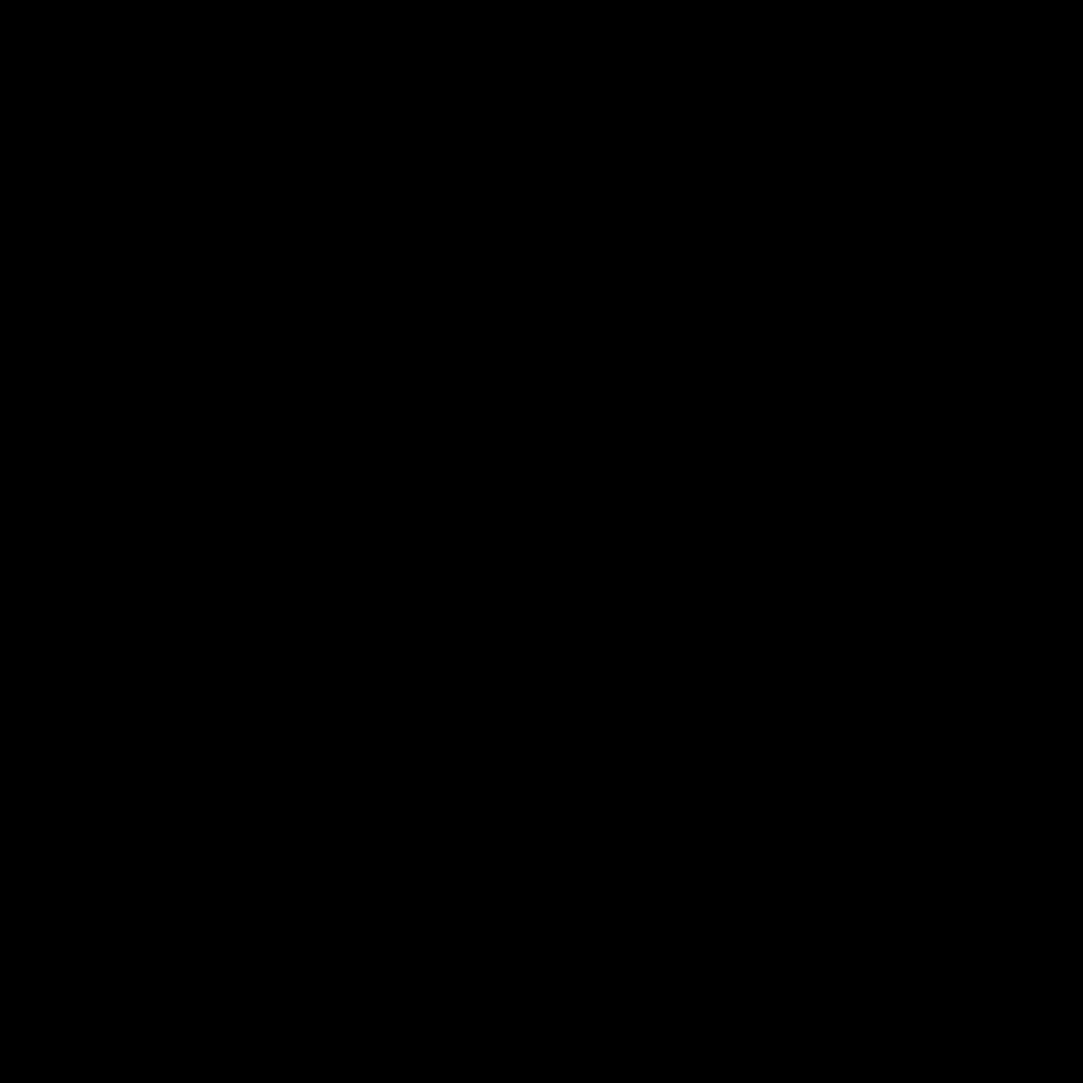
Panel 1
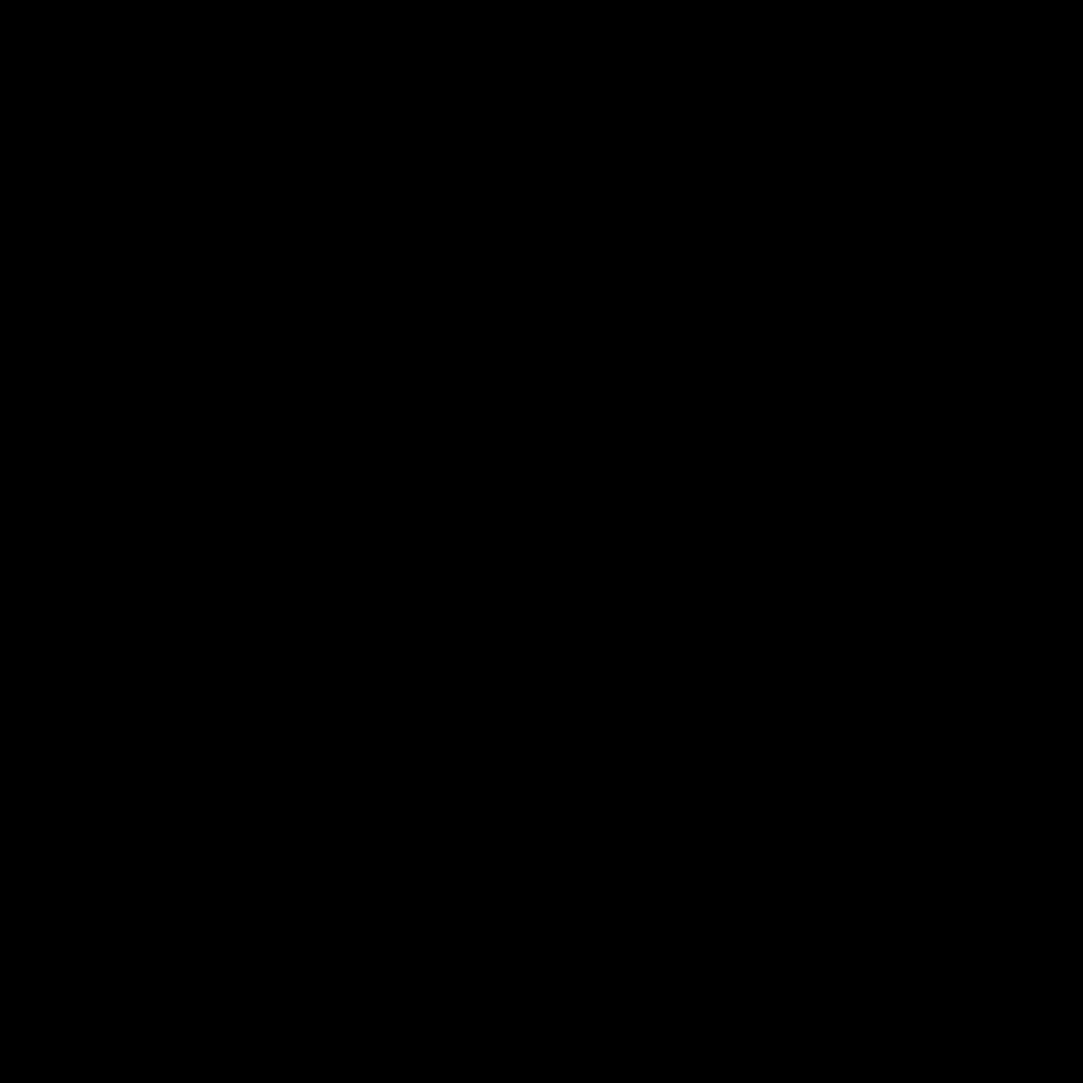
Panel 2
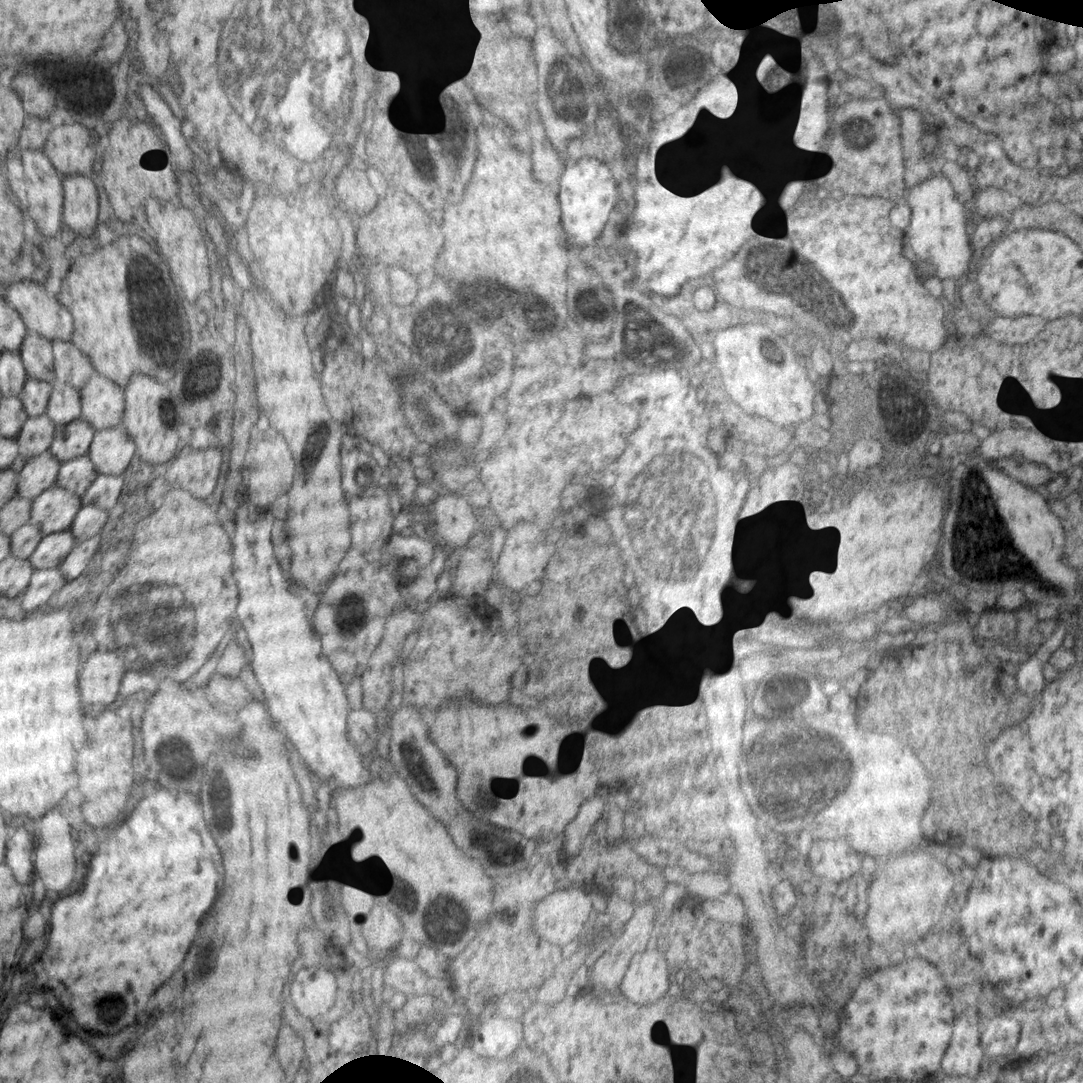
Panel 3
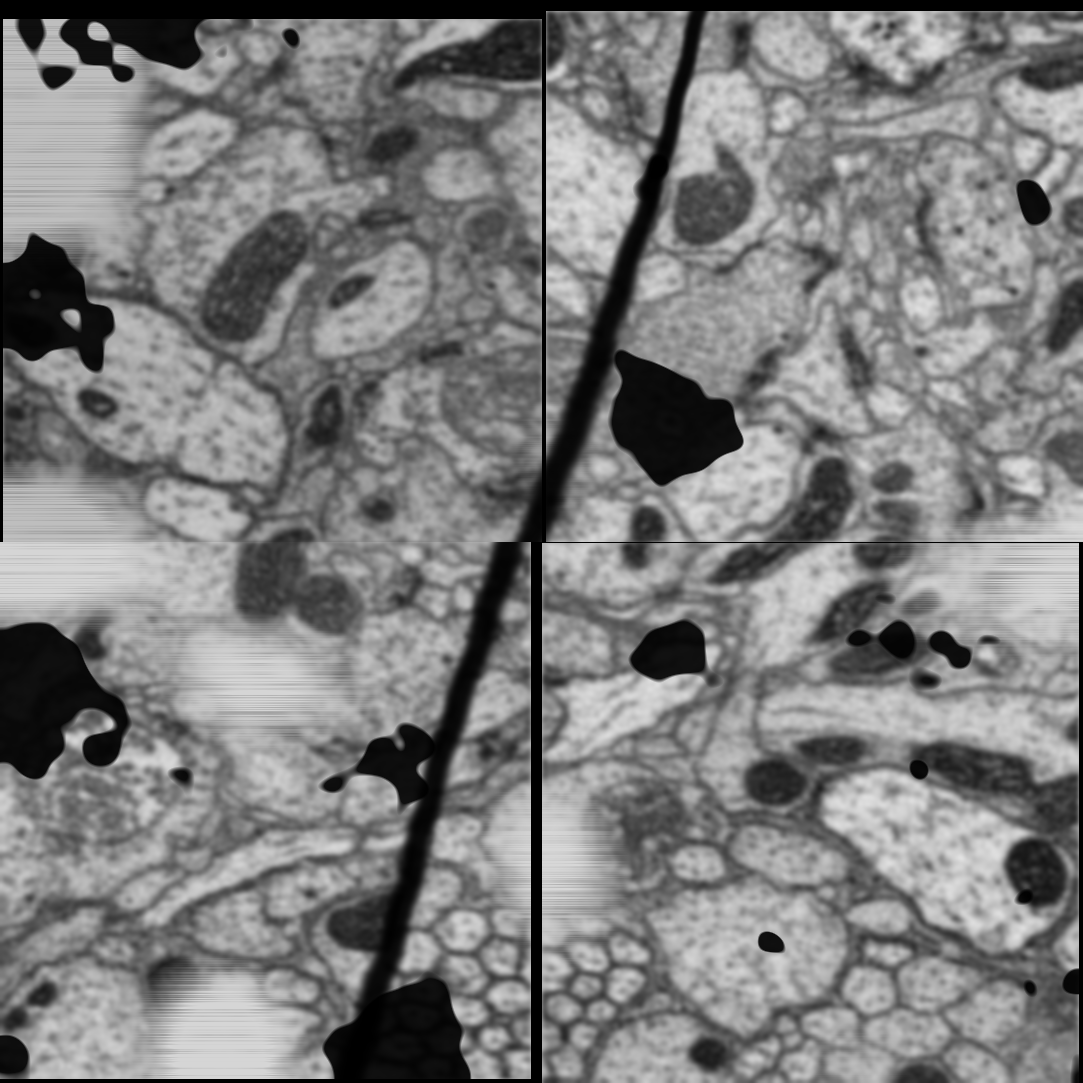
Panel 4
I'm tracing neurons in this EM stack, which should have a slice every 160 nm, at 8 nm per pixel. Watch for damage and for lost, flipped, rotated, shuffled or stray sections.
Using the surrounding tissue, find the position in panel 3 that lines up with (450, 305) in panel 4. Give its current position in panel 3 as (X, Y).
(761, 451)

